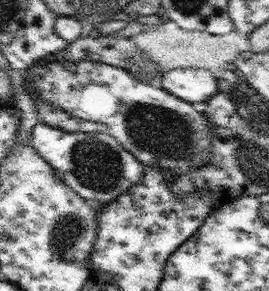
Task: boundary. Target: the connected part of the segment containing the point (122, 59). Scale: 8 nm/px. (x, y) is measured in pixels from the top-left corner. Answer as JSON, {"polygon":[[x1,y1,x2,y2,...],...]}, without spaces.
{"polygon":[[136,17,128,21,128,25,109,35,102,34,99,38,77,38,69,43,62,52,38,58,32,65,53,63,55,61,77,62,92,60,119,68,124,68,139,80,149,82,154,87,162,86,162,75,174,68,204,68,210,70,218,79,223,70,232,70,243,79,236,67,235,59,240,52,250,48,247,35,235,28,226,35,212,35,207,31,184,31,176,22,168,21,155,25,153,30,141,30,143,24]]}

